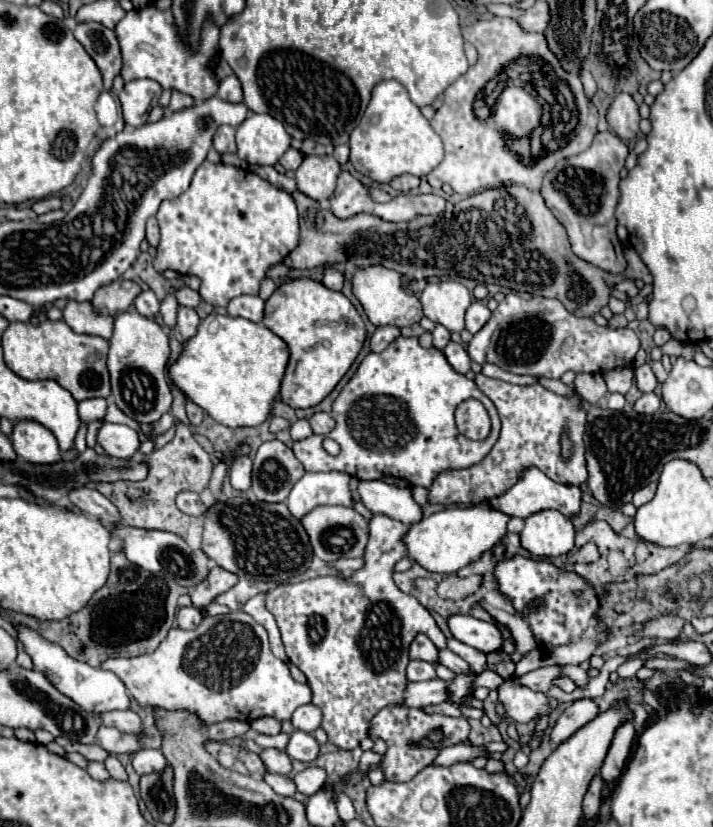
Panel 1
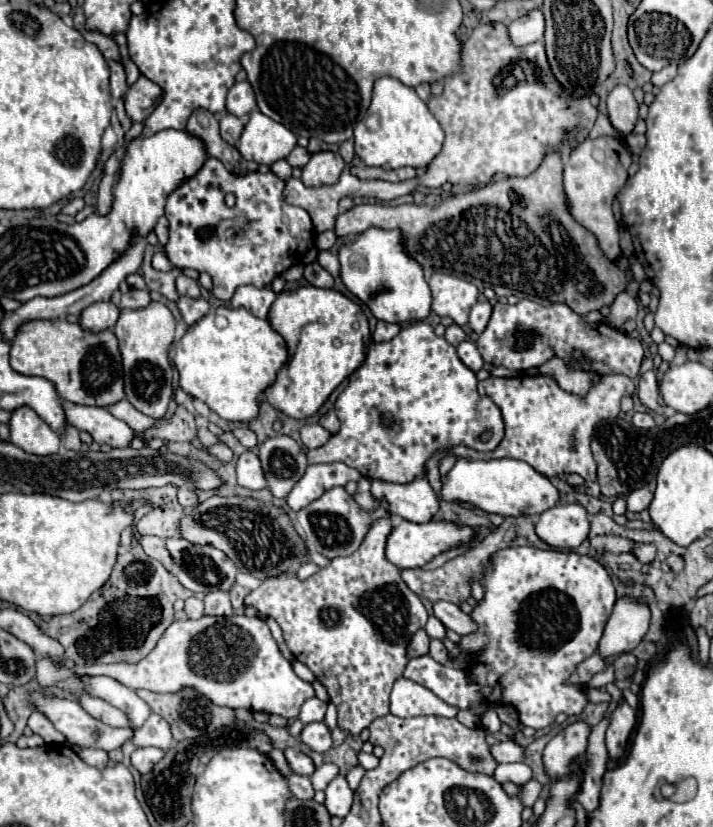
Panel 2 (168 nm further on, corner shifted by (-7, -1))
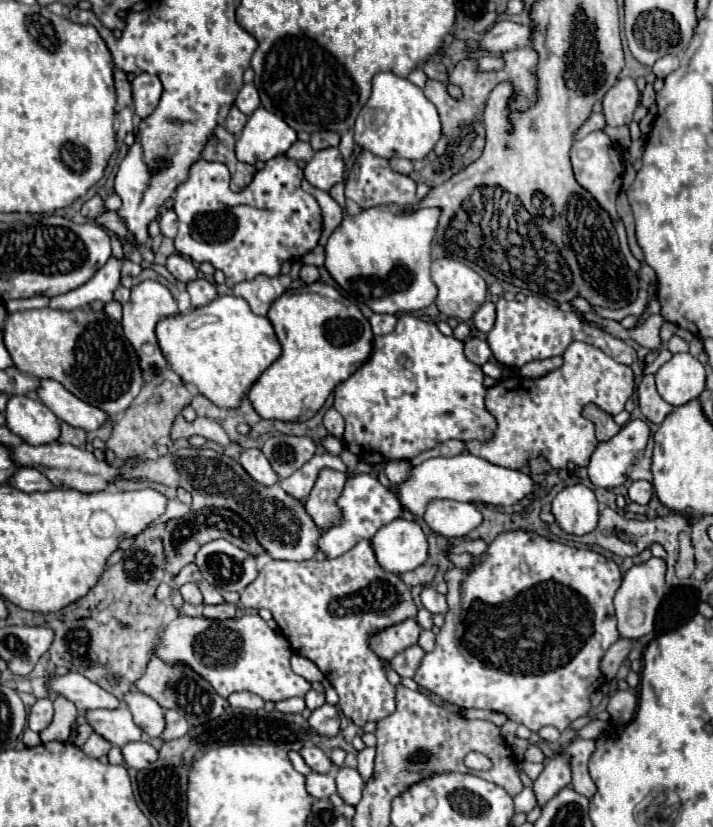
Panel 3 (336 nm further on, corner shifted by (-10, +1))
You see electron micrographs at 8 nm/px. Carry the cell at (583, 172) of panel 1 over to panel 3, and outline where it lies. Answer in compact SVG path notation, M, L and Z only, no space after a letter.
M594 131L586 135L584 139L574 141L572 151L570 151L572 167L574 167L574 177L576 181L592 193L592 197L610 213L610 217L616 221L616 197L622 187L622 173L624 173L624 163L620 161L620 153L616 151L614 143L604 131Z

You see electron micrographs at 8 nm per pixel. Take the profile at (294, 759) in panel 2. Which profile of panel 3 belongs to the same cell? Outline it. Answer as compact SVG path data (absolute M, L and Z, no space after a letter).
M306 745L300 755L304 757L304 761L312 767L312 771L316 773L332 773L334 771L334 763L330 761L328 753L324 753L320 747L316 745Z

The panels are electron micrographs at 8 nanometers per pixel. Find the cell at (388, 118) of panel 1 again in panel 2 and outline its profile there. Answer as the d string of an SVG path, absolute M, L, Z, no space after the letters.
M381 77L373 87L373 101L367 109L363 121L355 125L355 155L369 167L379 167L383 171L399 169L399 167L427 167L443 147L443 129L437 119L431 115L427 105L417 97L415 89L403 85L393 77Z

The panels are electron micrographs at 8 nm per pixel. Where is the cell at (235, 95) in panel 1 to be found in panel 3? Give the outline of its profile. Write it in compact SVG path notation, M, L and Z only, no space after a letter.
M250 83L250 85L244 85L236 97L236 107L244 113L244 115L252 115L258 107L260 107L260 97L258 97L258 91L256 87Z

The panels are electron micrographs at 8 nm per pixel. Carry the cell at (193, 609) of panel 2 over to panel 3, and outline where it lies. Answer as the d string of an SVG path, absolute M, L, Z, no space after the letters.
M184 583L178 591L180 591L180 595L184 597L186 603L192 603L192 605L202 603L202 593L200 593L200 589L198 589L196 583Z

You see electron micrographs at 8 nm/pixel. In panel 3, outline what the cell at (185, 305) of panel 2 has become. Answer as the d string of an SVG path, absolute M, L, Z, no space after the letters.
M194 279L188 283L188 293L192 297L194 307L202 307L204 303L210 303L212 299L218 297L216 285L208 279Z

